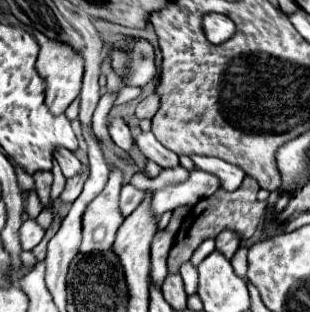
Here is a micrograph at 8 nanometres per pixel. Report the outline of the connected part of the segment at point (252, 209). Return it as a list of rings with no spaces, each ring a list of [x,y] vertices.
[[[245,177],[243,185],[237,191],[229,193],[225,189],[219,189],[211,197],[199,201],[191,209],[191,213],[183,219],[183,223],[181,223],[177,235],[175,235],[175,243],[173,243],[171,251],[169,251],[169,271],[177,273],[179,265],[185,263],[185,261],[189,261],[191,255],[193,255],[193,251],[207,237],[217,237],[223,229],[231,229],[231,231],[239,233],[241,239],[249,239],[255,233],[255,229],[257,229],[257,225],[259,225],[259,221],[261,221],[261,217],[265,213],[265,203],[257,201],[257,191],[259,191],[257,181],[253,177]]]

